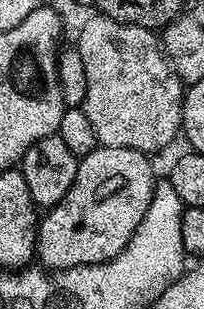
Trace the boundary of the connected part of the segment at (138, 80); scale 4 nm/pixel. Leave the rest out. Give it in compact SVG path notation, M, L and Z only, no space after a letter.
M96 16L97 18L89 18L81 26L81 35L77 38L77 47L75 53L82 57L83 71L86 73L86 98L83 105L87 112L87 120L91 120L92 126L95 127L95 136L98 143L111 148L131 148L137 150L141 154L150 156L156 155L156 150L165 150L172 144L181 134L181 100L183 97L183 83L176 70L173 69L173 63L169 61L162 43L159 41L158 35L154 31L136 26L135 24L123 24L116 22L104 16Z

